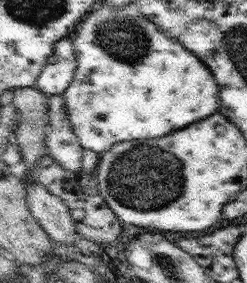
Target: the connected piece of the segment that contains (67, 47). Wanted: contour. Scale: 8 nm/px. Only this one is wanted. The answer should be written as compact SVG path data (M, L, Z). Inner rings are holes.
M65 37L57 43L53 57L49 59L35 87L49 97L63 96L72 87L79 67L74 37Z

